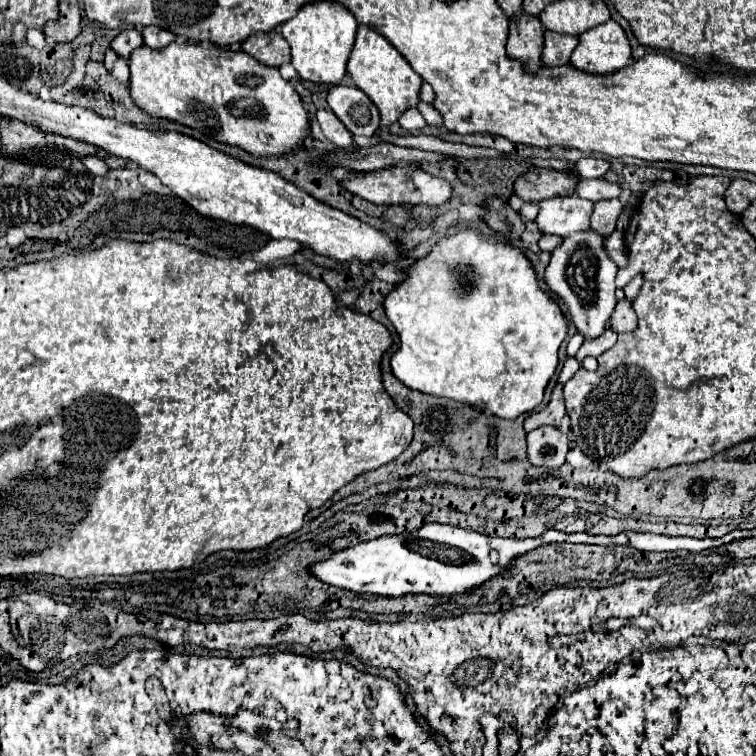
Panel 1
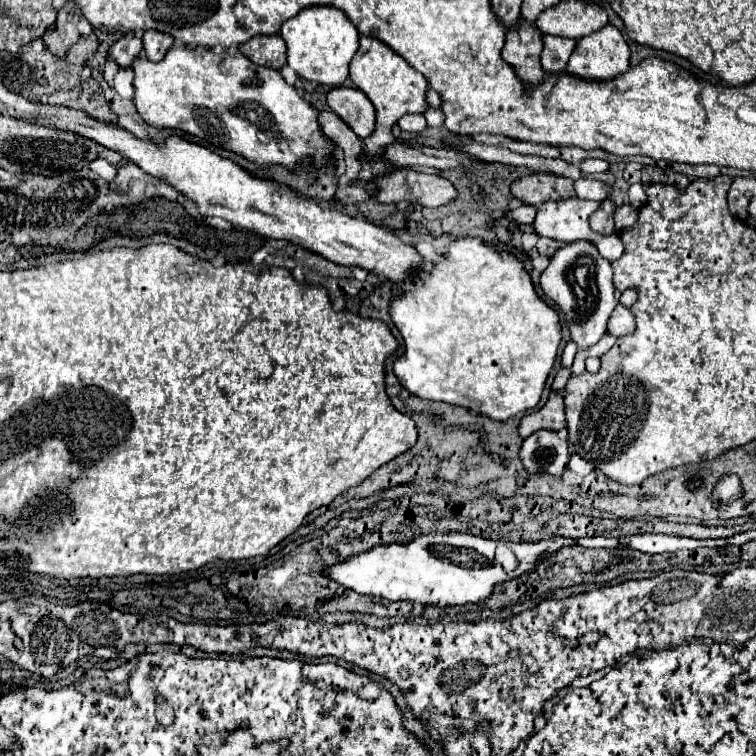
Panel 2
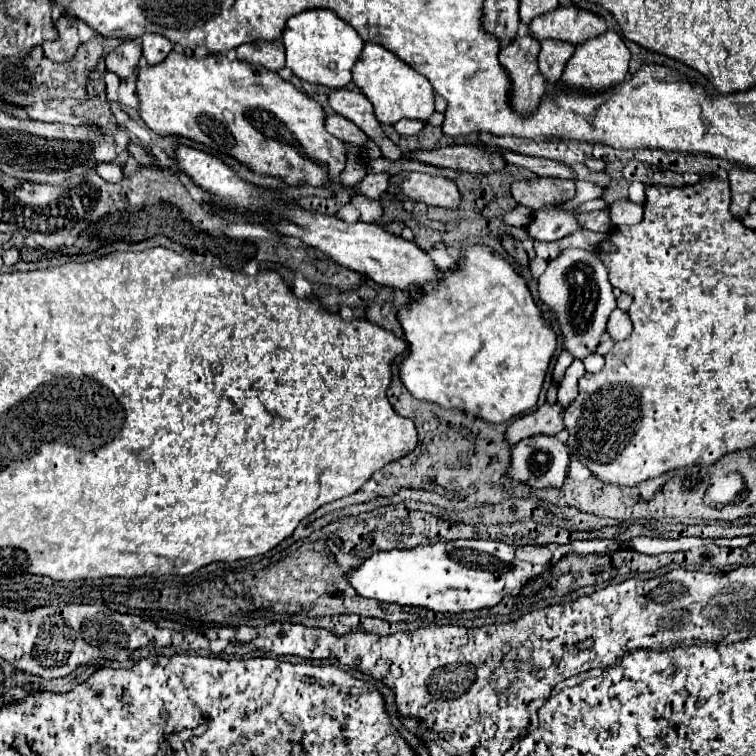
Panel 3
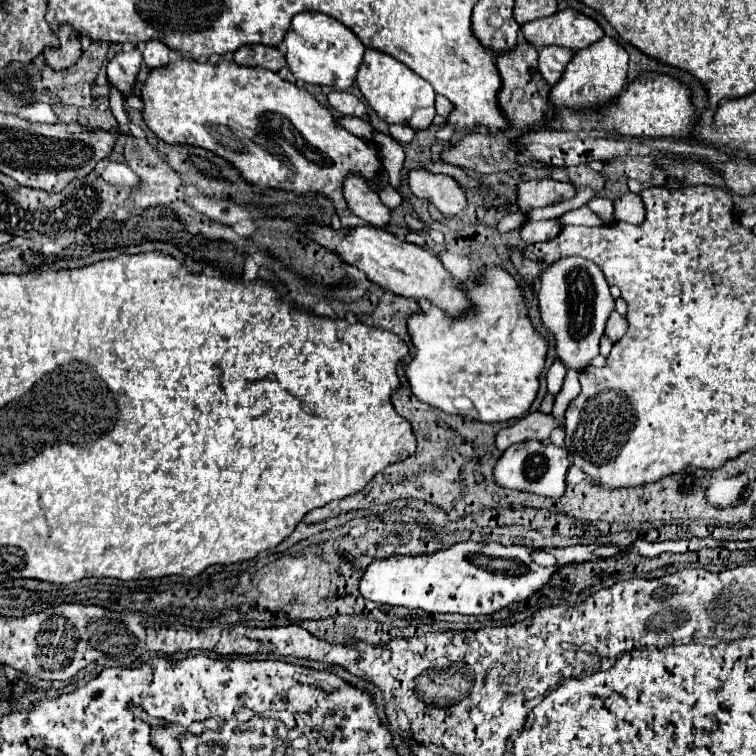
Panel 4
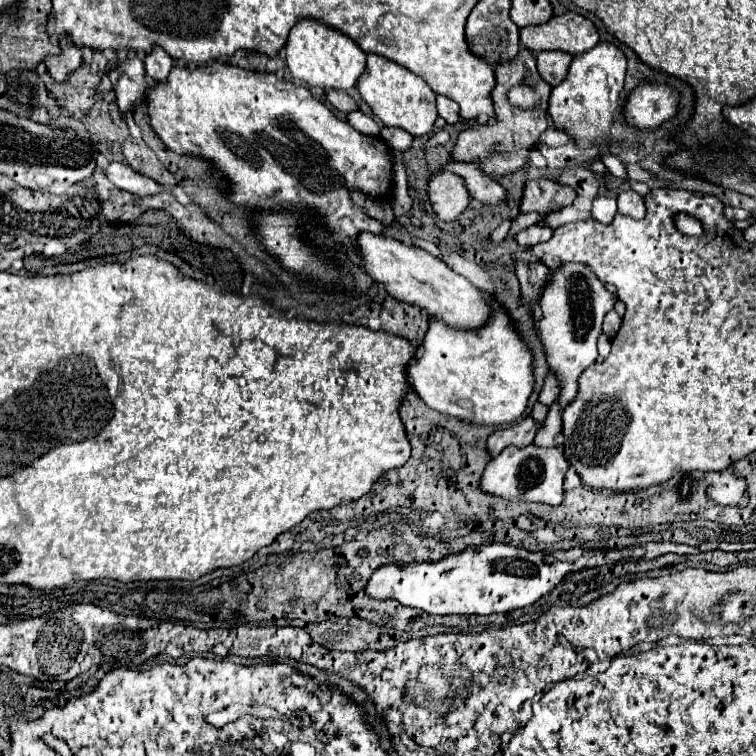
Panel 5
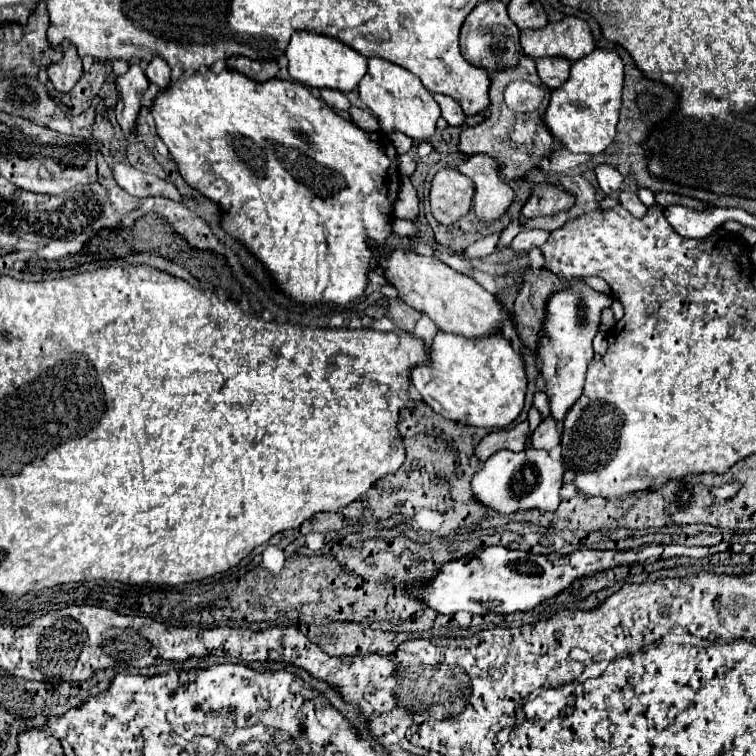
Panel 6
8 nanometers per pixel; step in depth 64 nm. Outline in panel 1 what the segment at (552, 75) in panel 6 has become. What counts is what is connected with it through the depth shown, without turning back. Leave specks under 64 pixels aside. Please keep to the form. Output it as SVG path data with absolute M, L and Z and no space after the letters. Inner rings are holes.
M544 32L542 64L546 66L568 64L576 44L578 44L578 36L556 36L556 32Z

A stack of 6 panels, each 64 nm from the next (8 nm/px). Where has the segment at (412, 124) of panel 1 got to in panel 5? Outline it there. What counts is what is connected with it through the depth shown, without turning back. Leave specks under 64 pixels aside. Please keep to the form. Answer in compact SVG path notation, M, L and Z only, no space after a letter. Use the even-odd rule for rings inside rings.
M384 128L382 132L380 132L380 136L386 140L386 142L390 142L390 146L394 146L394 148L398 148L398 150L406 150L410 144L412 144L412 134L410 132L404 132L402 128Z

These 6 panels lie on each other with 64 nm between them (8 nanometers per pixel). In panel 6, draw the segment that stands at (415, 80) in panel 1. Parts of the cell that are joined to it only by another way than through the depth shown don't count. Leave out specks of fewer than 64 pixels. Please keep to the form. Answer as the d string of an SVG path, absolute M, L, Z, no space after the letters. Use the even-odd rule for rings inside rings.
M384 58L368 60L368 76L364 76L358 84L358 92L362 102L374 112L384 132L398 130L414 140L426 140L436 132L436 120L440 118L440 108L432 98L432 92L420 84L412 72L386 62Z

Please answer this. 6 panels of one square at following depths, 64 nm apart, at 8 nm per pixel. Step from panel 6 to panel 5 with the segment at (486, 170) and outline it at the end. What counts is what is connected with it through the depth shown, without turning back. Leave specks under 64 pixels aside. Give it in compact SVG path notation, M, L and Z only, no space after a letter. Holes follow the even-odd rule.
M452 160L452 162L446 162L440 170L458 174L464 180L470 196L484 202L484 204L498 204L506 196L506 190L502 186L498 186L492 176L486 176L478 168L478 164L472 164L472 162L466 164L466 162L454 162Z

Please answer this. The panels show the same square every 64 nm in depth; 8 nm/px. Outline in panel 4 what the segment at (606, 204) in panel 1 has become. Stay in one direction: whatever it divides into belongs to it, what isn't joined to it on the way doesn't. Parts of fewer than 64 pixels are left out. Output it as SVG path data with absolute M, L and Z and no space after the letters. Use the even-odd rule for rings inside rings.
M588 206L566 212L560 220L564 224L574 224L574 226L604 226L604 220L600 220L600 216L596 216Z

